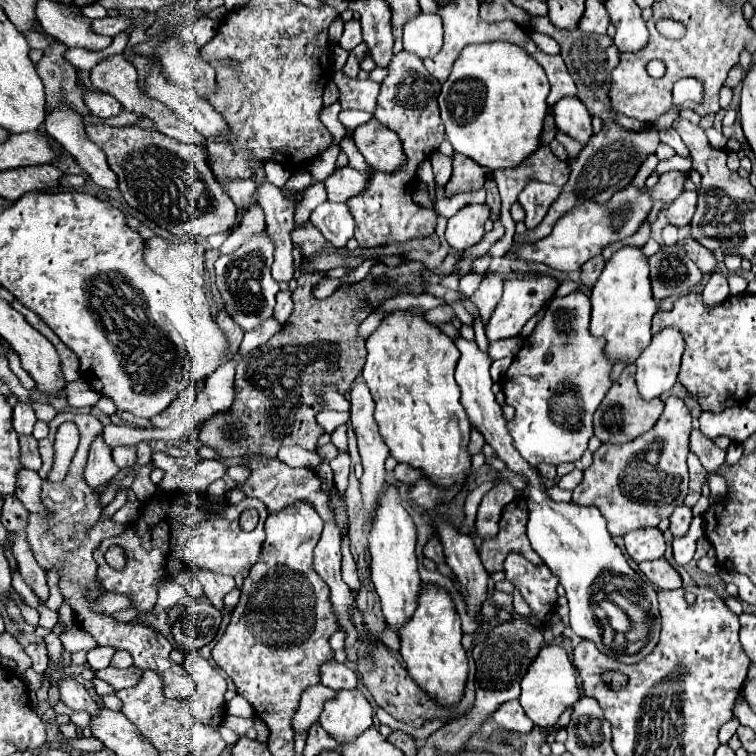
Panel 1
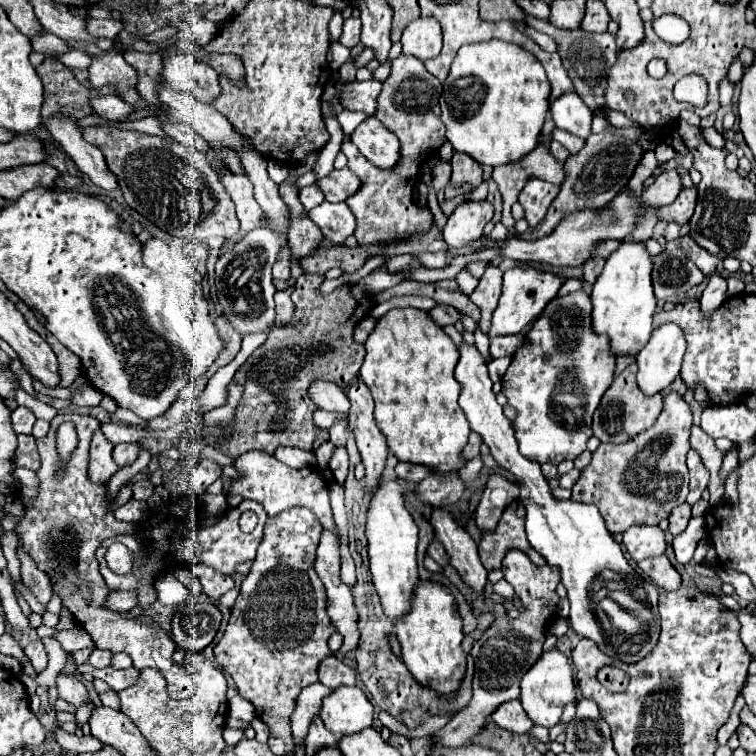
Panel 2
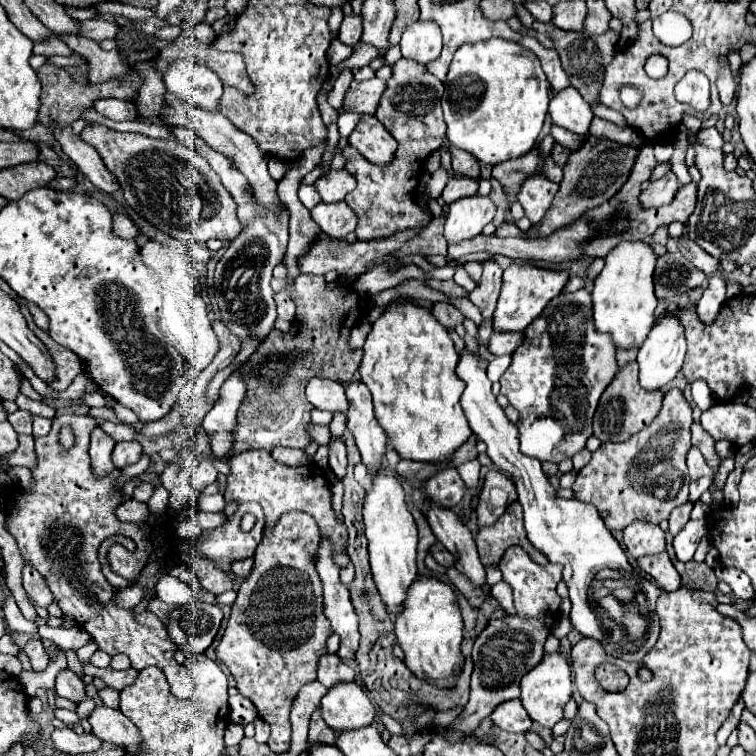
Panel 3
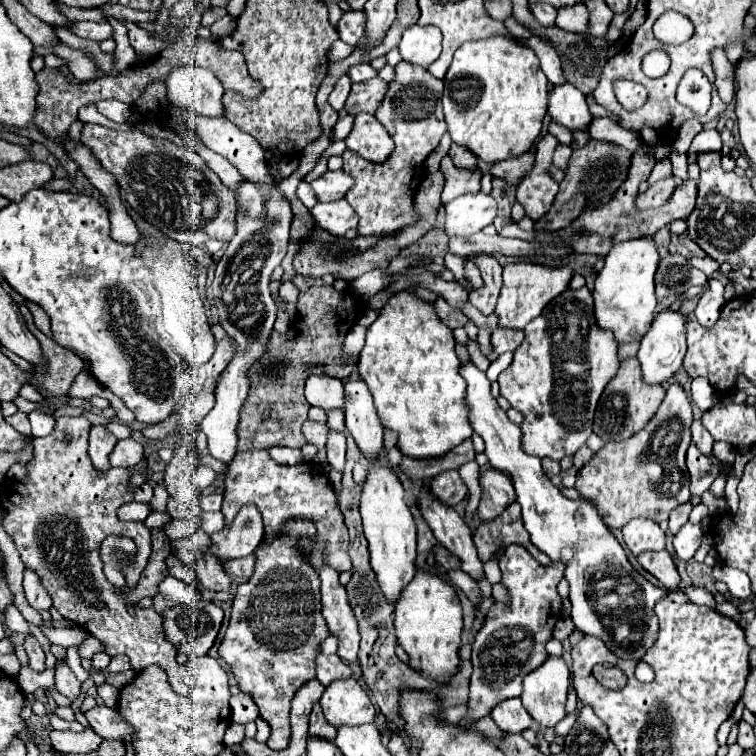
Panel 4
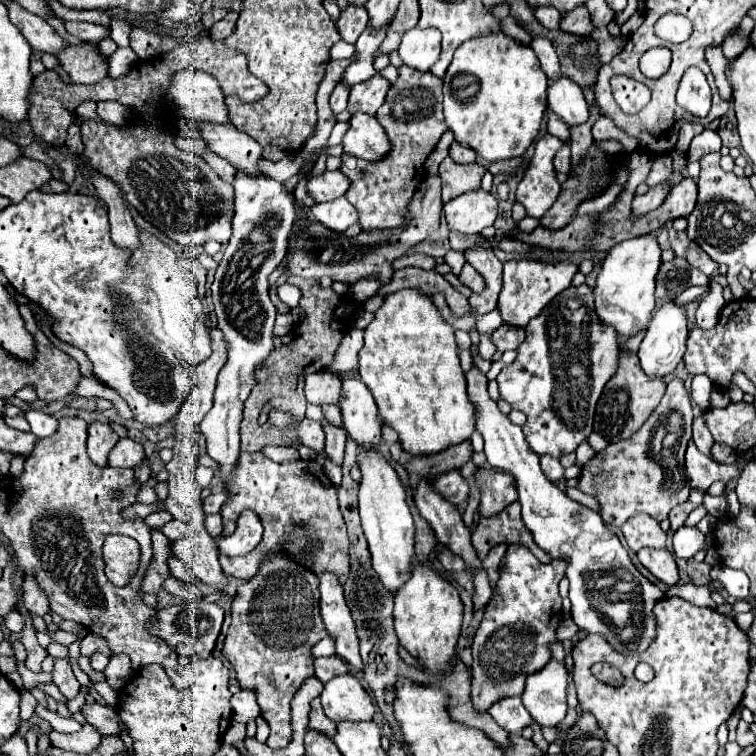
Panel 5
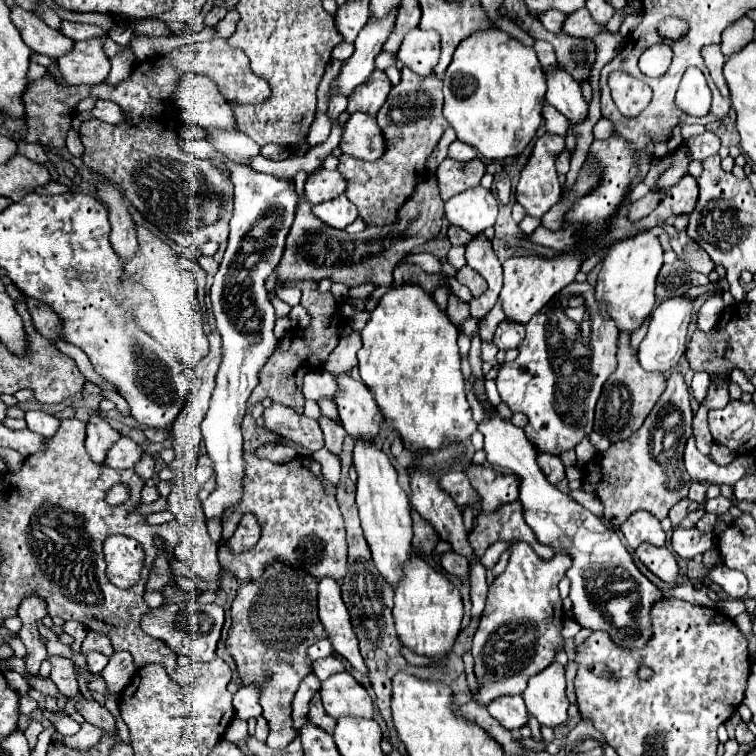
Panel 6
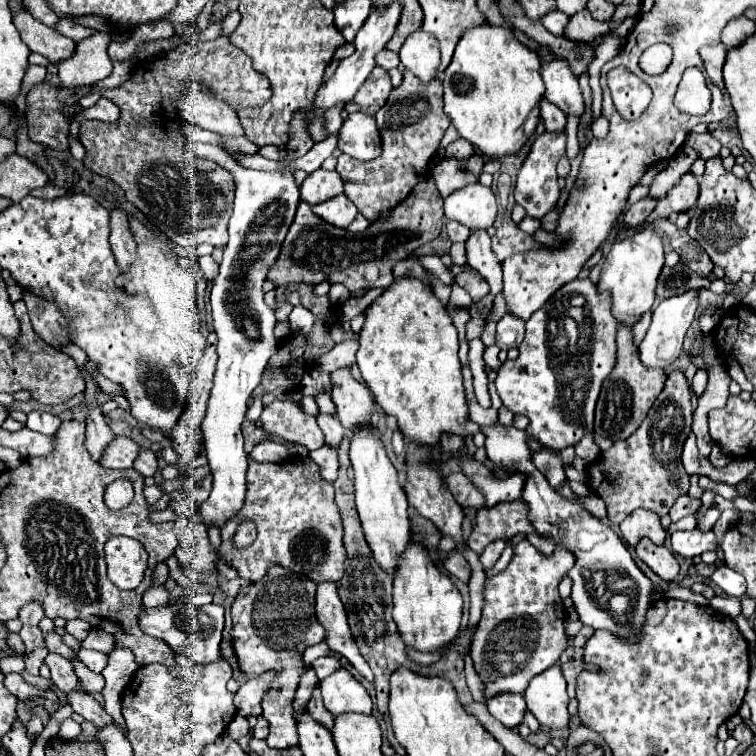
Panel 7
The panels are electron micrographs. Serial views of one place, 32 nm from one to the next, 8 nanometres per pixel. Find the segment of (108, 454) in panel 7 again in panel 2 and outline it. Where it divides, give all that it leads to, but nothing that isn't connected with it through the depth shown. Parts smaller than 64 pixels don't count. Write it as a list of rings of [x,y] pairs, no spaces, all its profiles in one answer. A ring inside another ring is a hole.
[[[138,442],[118,444],[118,446],[114,446],[112,458],[114,458],[114,462],[122,468],[122,466],[126,466],[126,464],[132,464],[132,462],[138,458],[138,452],[140,452],[140,444],[138,444]]]

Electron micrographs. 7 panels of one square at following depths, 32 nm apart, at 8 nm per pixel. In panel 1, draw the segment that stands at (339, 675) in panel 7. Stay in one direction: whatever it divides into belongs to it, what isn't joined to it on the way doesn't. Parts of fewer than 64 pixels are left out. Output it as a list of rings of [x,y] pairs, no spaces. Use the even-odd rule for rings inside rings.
[[[338,690],[334,698],[324,704],[320,714],[322,728],[328,730],[340,744],[356,738],[372,726],[372,706],[362,690]]]

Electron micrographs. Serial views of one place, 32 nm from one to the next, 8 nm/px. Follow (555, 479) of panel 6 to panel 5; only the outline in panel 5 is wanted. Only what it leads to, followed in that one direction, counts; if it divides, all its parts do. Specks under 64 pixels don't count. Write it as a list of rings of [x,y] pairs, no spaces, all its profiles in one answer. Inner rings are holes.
[[[544,454],[544,456],[540,456],[540,466],[542,466],[548,480],[554,482],[554,480],[564,478],[564,468],[558,458],[548,458],[548,454]]]

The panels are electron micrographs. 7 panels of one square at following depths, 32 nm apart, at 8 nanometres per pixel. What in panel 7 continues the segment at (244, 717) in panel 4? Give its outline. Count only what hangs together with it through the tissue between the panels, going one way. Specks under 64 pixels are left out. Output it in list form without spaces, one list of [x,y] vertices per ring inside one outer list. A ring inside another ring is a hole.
[[[268,670],[268,672],[262,672],[262,674],[242,682],[242,686],[238,688],[238,692],[234,696],[238,714],[242,714],[242,716],[250,716],[250,714],[258,716],[258,714],[262,714],[260,702],[264,698],[264,694],[268,692],[268,688],[270,688],[276,674],[278,674],[276,670]]]

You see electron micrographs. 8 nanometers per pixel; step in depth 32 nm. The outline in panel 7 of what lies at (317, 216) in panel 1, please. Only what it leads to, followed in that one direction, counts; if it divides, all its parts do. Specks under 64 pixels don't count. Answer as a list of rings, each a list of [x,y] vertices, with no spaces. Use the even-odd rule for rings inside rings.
[[[338,194],[336,198],[330,198],[326,202],[320,202],[316,206],[312,206],[314,214],[324,218],[326,222],[338,226],[338,228],[348,228],[354,220],[354,216],[358,214],[356,206],[352,202],[348,202],[348,198],[344,194]]]

